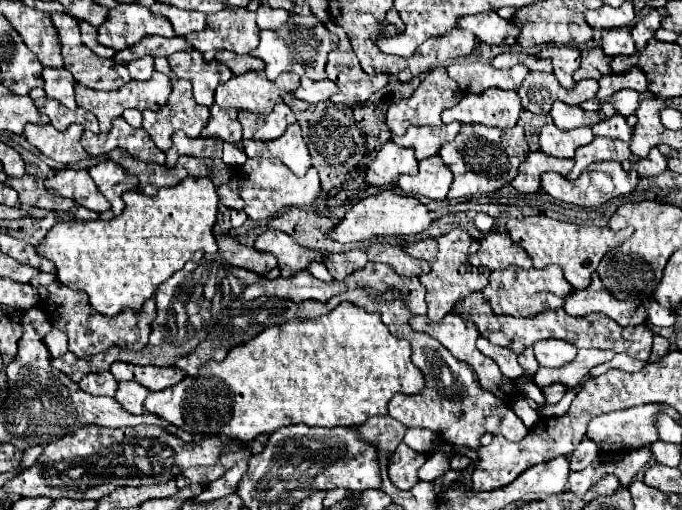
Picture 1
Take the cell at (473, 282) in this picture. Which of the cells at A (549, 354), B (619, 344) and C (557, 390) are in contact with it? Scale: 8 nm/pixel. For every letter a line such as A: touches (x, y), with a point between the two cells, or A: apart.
A: apart
B: touches (464, 297)
C: apart

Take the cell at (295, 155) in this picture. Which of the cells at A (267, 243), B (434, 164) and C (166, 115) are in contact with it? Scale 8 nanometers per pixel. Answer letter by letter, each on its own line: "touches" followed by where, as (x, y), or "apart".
A: apart
B: apart
C: apart

